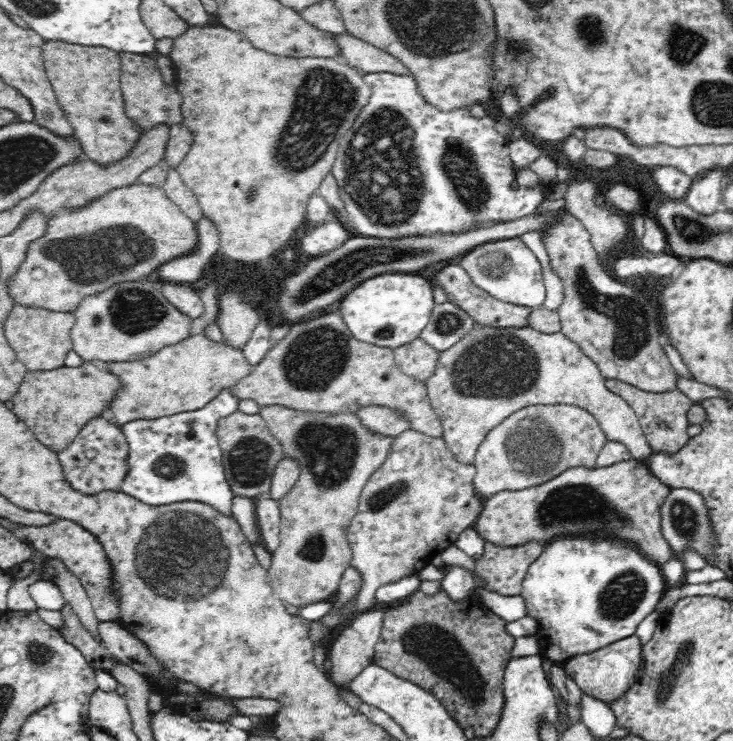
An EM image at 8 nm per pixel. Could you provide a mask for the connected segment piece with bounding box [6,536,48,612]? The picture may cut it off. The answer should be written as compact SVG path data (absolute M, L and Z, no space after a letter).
M24 536L24 542L28 548L34 550L34 556L32 556L32 572L18 578L14 574L10 574L8 582L8 594L6 594L6 604L8 604L8 610L12 612L36 612L36 600L30 596L30 586L38 580L42 580L46 574L48 574L48 566L46 566L46 558L40 554L40 550L34 546L34 542Z

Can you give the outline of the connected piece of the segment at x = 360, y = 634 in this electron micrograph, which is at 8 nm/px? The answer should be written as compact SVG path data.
M366 610L362 614L356 614L352 618L350 628L342 630L342 634L334 640L334 644L332 644L330 652L328 652L328 658L330 658L328 680L334 686L342 688L342 686L350 684L354 678L358 678L364 672L364 668L374 666L374 646L376 646L378 636L380 636L382 618L384 618L384 612L380 612L380 610Z

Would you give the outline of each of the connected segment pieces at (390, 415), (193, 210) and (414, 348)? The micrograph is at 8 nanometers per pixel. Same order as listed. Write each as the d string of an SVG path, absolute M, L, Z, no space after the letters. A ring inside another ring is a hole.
M366 406L360 408L356 416L372 434L396 438L404 430L410 430L410 422L406 422L396 410L390 410L388 406Z
M168 168L168 182L164 186L166 190L166 196L170 198L170 202L174 202L190 220L198 222L204 218L204 212L200 208L200 202L198 198L194 196L194 192L184 184L184 180L180 178L178 170L176 168Z
M416 338L394 350L398 368L404 374L408 374L420 382L426 382L432 376L438 356L440 356L440 352L436 352L432 346L428 346L428 342L424 342L422 338Z

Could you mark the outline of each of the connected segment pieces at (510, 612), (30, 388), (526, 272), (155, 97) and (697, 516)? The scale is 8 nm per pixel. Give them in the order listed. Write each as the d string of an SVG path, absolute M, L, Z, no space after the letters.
M476 588L472 594L478 596L494 614L504 616L506 622L516 622L516 620L528 618L526 602L524 602L522 594L502 596L502 594L498 594L498 592L490 592L490 590L486 590L486 588Z
M88 362L82 366L62 366L56 370L28 370L18 392L12 396L12 412L36 434L36 438L48 446L54 454L64 452L74 438L80 434L90 418L102 416L104 408L110 406L112 396L118 392L120 382L116 374L98 370Z
M508 238L480 244L470 252L466 252L460 258L460 264L480 290L486 290L488 294L492 294L502 302L512 302L516 306L526 306L530 310L540 308L546 302L544 266L522 238Z
M120 54L122 58L122 92L124 92L124 110L128 118L138 122L142 130L150 130L158 124L180 124L182 122L182 104L184 96L178 92L176 84L168 84L162 78L162 70L158 68L156 56L152 54Z
M670 488L668 490L668 494L666 494L666 498L662 500L662 506L660 506L660 532L670 542L672 550L680 558L682 558L682 548L686 544L700 550L706 562L708 562L708 558L714 556L712 550L714 550L716 542L714 542L708 512L706 512L706 506L704 506L704 498L694 490L684 490L684 488Z

